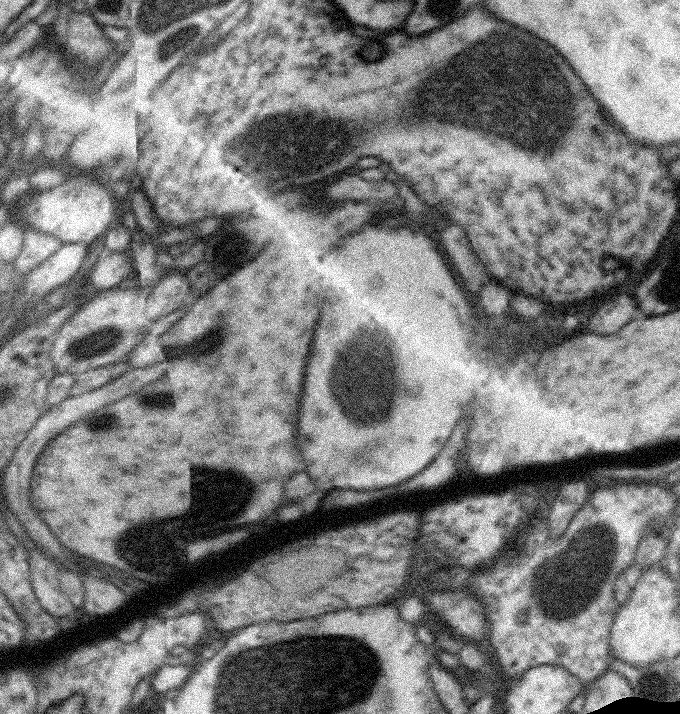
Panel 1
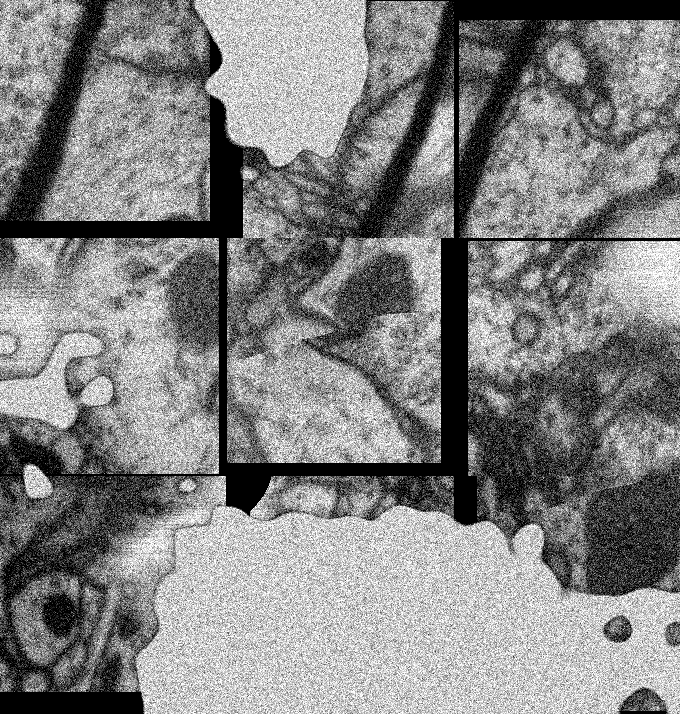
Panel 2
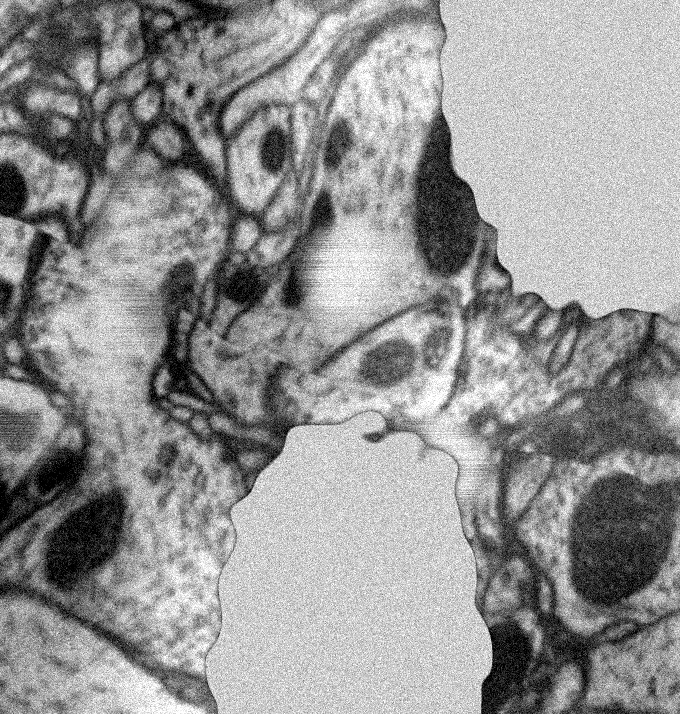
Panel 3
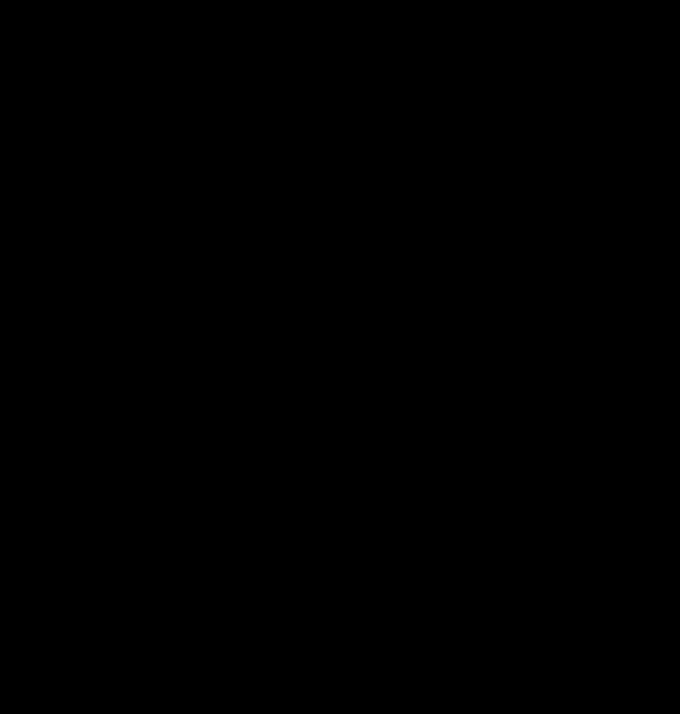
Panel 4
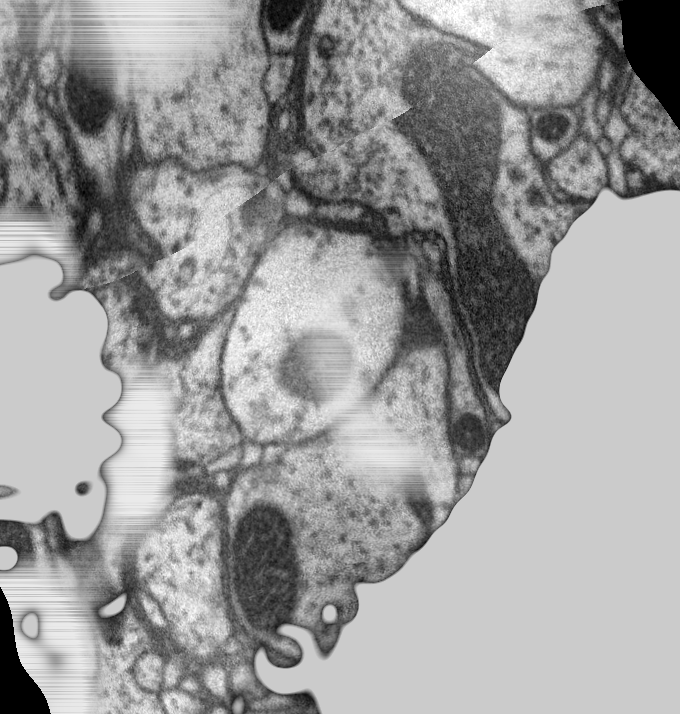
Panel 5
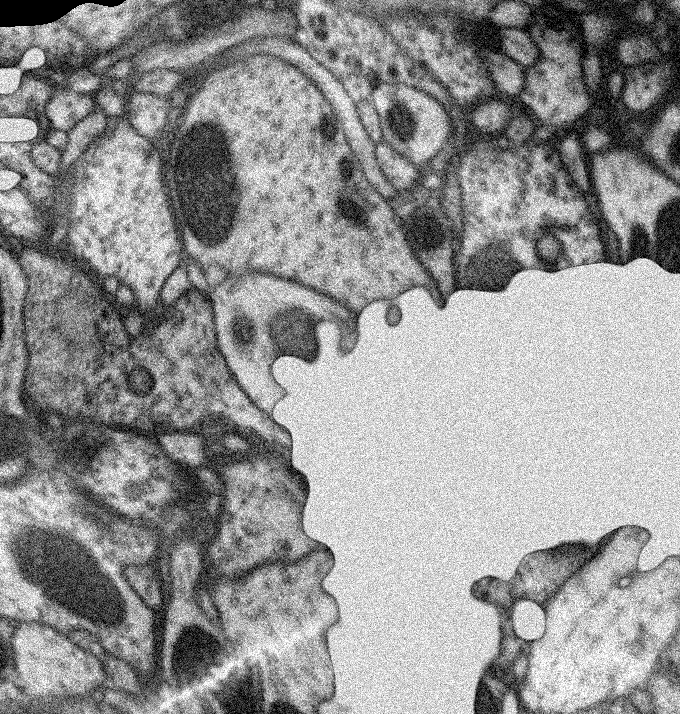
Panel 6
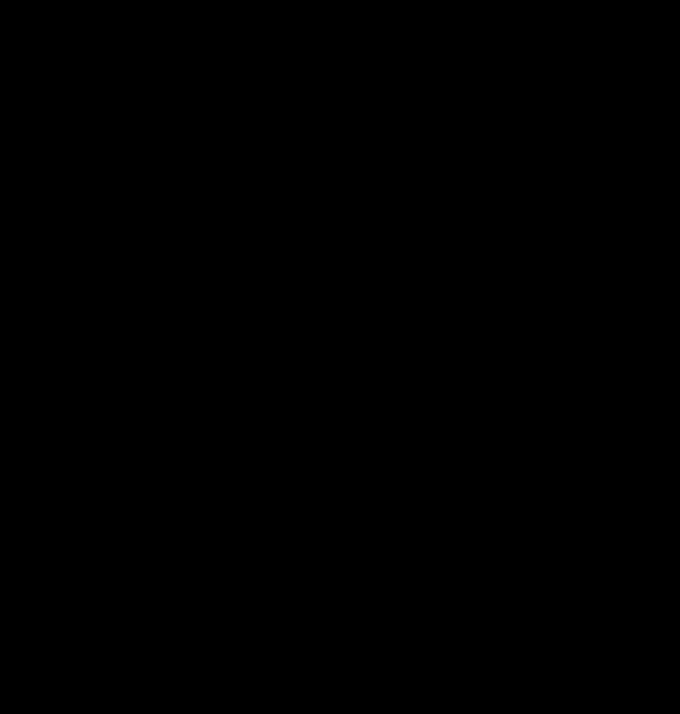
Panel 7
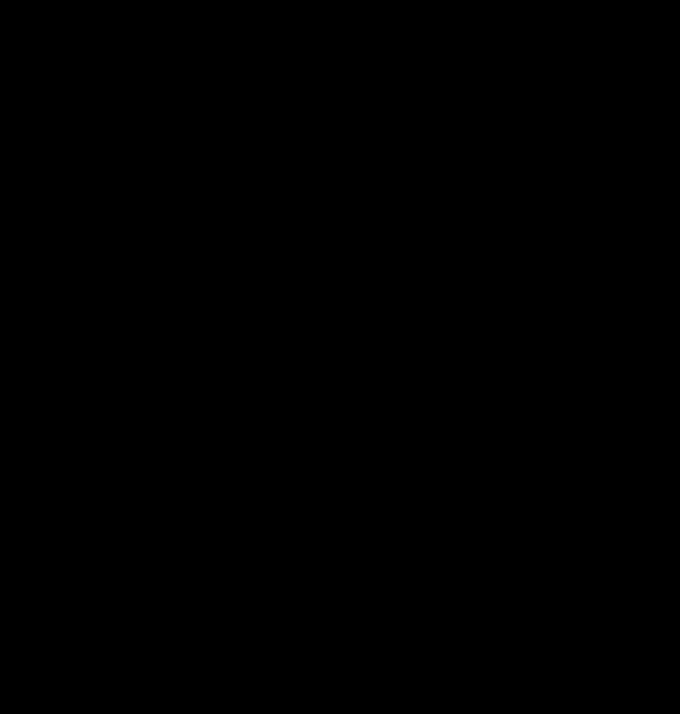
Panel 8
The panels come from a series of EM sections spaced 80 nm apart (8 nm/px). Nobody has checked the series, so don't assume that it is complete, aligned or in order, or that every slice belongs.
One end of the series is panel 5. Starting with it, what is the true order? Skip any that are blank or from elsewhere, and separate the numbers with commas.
5, 1, 6, 2, 3

